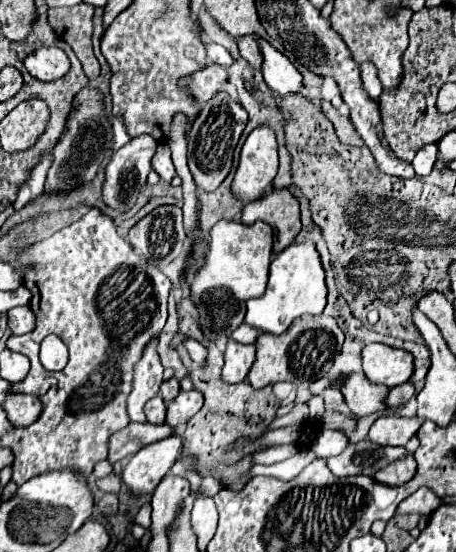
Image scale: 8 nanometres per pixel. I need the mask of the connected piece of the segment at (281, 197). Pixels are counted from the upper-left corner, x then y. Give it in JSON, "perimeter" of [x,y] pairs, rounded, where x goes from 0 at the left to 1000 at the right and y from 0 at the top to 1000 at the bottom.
{"perimeter":[[[599,341],[594,351],[581,351],[555,366],[542,366],[533,377],[529,402],[555,406],[564,399],[586,402],[603,417],[599,457],[625,453],[643,442],[647,428],[660,420],[660,388],[656,362],[625,341]]]}

